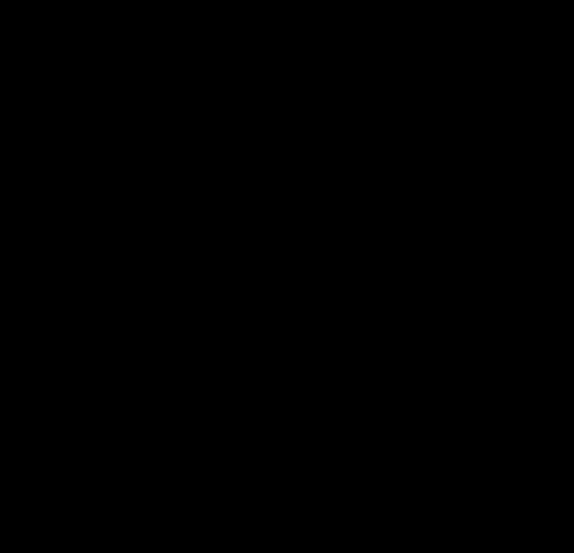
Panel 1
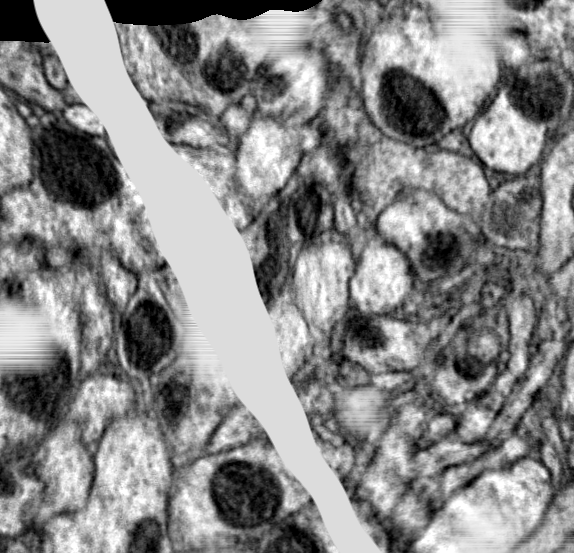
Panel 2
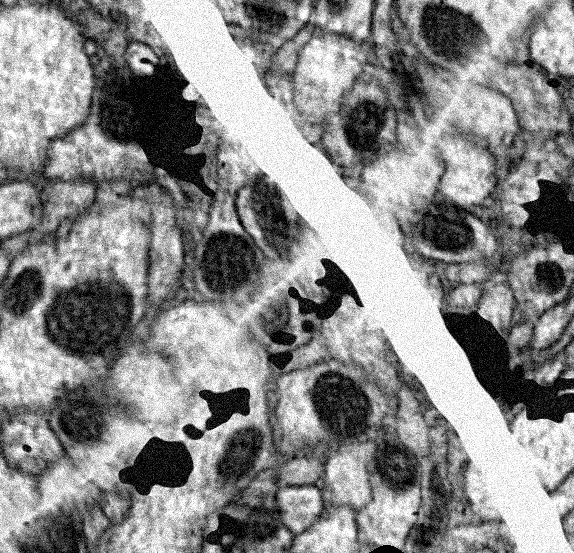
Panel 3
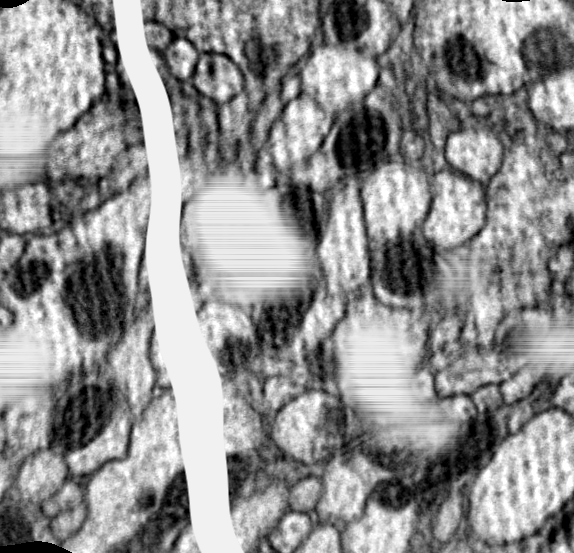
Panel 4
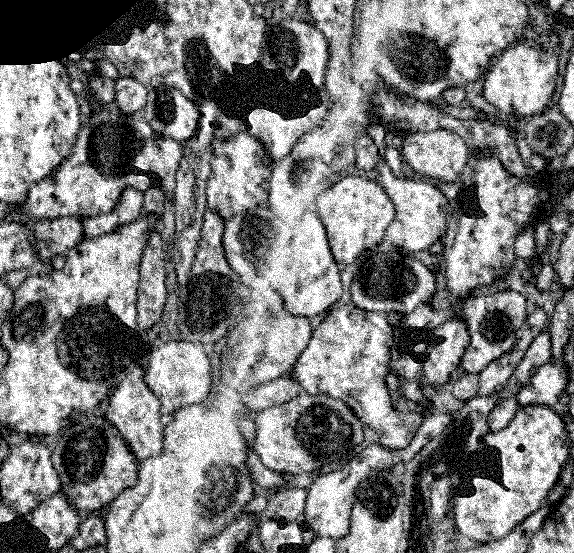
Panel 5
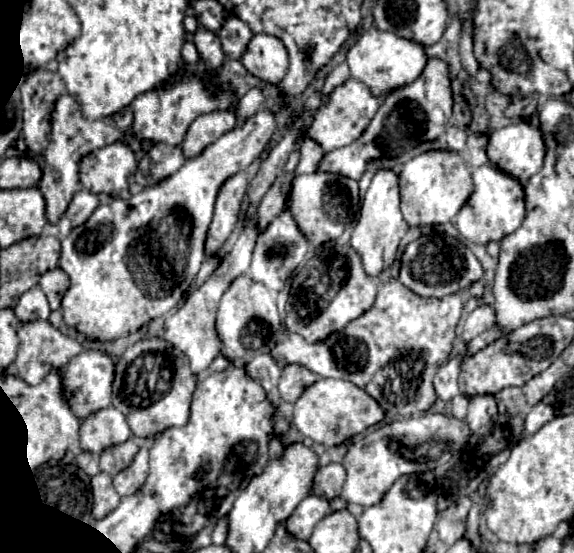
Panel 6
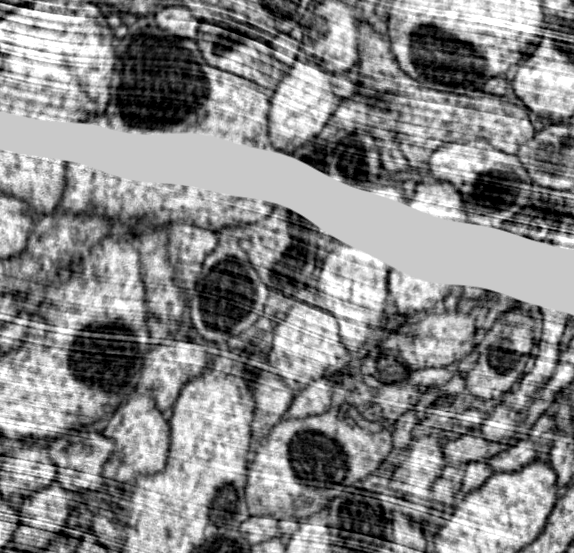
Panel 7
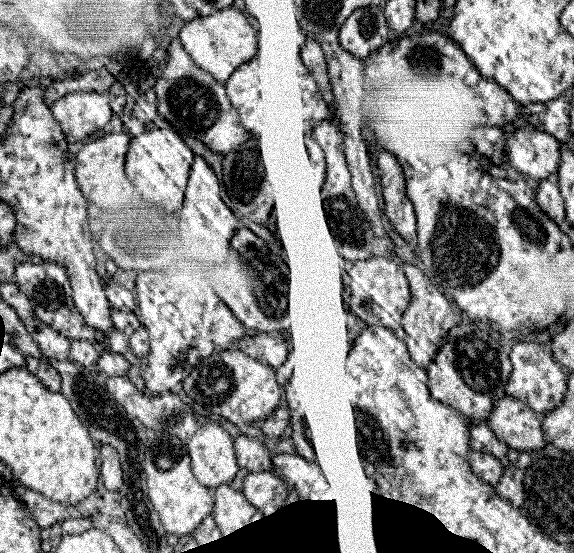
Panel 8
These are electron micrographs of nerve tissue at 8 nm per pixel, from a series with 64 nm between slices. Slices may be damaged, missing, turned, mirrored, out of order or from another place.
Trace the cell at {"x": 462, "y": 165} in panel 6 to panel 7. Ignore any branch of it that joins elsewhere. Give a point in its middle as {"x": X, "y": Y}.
{"x": 353, "y": 288}

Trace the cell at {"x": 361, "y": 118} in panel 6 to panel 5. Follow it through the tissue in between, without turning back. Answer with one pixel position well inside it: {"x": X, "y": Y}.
{"x": 240, "y": 168}

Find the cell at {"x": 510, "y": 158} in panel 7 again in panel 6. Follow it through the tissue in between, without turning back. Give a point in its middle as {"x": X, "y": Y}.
{"x": 519, "y": 149}

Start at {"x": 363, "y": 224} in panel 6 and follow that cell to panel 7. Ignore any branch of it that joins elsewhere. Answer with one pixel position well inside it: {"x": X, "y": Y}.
{"x": 309, "y": 347}

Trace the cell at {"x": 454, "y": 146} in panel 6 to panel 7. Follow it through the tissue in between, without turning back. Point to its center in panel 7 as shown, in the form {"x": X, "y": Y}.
{"x": 395, "y": 162}

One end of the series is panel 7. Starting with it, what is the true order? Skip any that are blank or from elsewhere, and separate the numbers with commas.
7, 2, 3, 5, 8, 4, 6

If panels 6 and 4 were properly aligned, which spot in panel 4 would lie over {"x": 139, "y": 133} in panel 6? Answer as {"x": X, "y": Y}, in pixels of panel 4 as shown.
{"x": 61, "y": 169}

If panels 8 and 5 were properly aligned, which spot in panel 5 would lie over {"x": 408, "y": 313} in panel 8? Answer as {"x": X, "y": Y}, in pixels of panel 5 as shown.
{"x": 154, "y": 397}

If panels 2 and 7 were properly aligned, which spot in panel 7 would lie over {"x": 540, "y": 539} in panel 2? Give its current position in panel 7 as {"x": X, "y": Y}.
{"x": 543, "y": 543}

